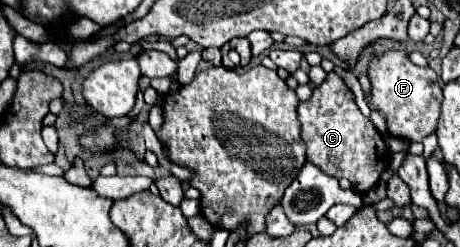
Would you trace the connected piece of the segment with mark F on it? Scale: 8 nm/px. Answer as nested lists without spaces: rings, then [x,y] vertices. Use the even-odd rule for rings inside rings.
[[[387,50],[385,54],[375,56],[369,62],[367,72],[371,82],[371,94],[367,98],[367,104],[371,110],[383,114],[387,122],[387,132],[391,136],[407,142],[421,142],[425,136],[435,132],[443,92],[437,74],[429,66],[421,68],[413,64],[405,50]]]

